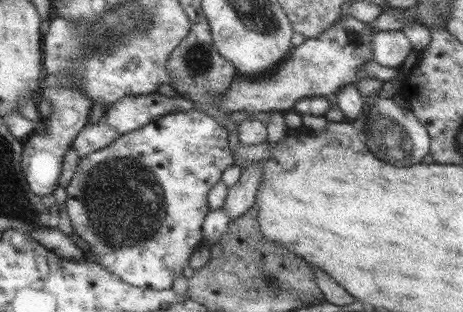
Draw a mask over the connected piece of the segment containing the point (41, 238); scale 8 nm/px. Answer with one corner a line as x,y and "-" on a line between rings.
37,228
28,230
31,237
37,240
46,250
54,252
61,258
72,261
84,261
84,252
76,246
68,235
57,228

